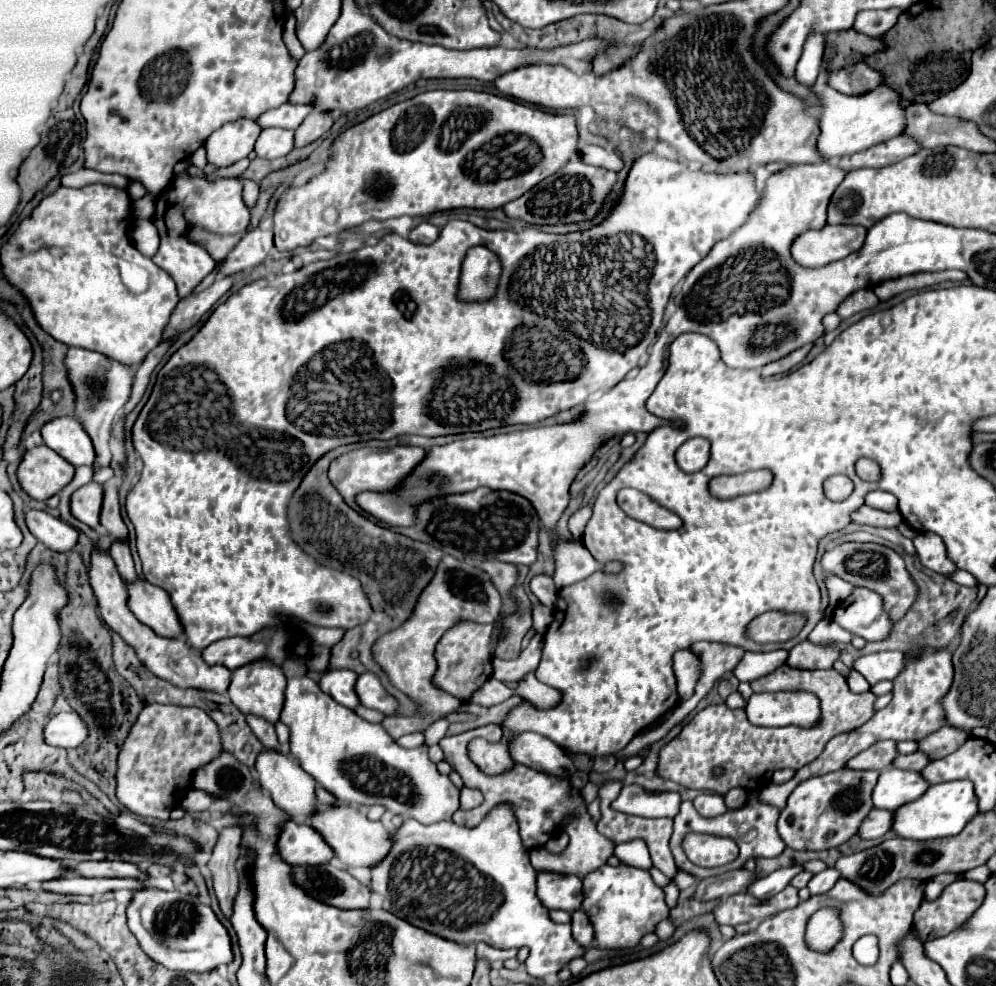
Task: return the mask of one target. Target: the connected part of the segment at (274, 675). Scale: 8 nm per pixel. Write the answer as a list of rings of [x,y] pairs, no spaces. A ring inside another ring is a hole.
[[[258,660],[248,666],[242,666],[234,672],[230,688],[228,688],[228,696],[230,696],[232,704],[244,716],[252,714],[252,716],[268,720],[270,724],[276,724],[280,718],[280,712],[282,712],[282,704],[284,704],[284,688],[286,688],[284,672],[268,660]]]

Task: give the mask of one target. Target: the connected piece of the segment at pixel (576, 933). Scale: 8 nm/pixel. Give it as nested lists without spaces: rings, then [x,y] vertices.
[[[576,910],[572,914],[572,938],[582,946],[588,948],[594,940],[594,928],[584,910]]]

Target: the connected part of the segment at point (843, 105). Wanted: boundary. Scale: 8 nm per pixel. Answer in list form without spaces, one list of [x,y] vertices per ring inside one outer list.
[[[821,67],[820,74],[812,87],[816,98],[820,100],[820,108],[822,108],[822,114],[818,116],[820,134],[816,138],[816,150],[826,162],[836,162],[854,152],[868,150],[870,146],[886,142],[902,132],[904,108],[898,102],[900,100],[898,92],[880,84],[878,88],[874,88],[866,94],[848,96],[828,85],[829,74],[824,67]]]

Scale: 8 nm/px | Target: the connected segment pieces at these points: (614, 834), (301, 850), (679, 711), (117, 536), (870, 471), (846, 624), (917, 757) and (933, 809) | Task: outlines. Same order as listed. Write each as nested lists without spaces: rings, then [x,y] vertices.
[[[602,808],[602,816],[598,820],[598,832],[610,838],[612,842],[628,842],[634,838],[646,840],[650,848],[650,856],[654,866],[664,872],[667,877],[674,878],[677,867],[670,851],[670,837],[673,820],[670,818],[636,818],[626,816],[624,812]]]
[[[288,820],[280,826],[276,848],[278,856],[290,866],[316,866],[328,862],[334,856],[320,832],[316,832],[310,824],[296,824],[294,820]]]
[[[696,642],[690,646],[690,650],[700,658],[700,678],[696,682],[696,690],[694,690],[692,698],[678,704],[678,708],[674,710],[674,714],[678,716],[676,720],[680,720],[688,712],[692,712],[696,708],[696,704],[706,696],[706,692],[714,686],[714,682],[722,674],[732,672],[744,656],[744,650],[740,650],[736,646],[720,646],[714,642]]]
[[[114,488],[104,490],[104,504],[102,504],[102,514],[100,514],[100,524],[108,530],[112,540],[128,540],[128,528],[120,516],[120,502],[118,502],[118,492]]]
[[[860,458],[856,462],[856,472],[858,472],[858,476],[862,480],[876,480],[876,478],[880,478],[880,468],[876,466],[876,462],[872,462],[868,458]]]
[[[854,588],[852,594],[834,610],[834,622],[868,642],[888,636],[892,622],[882,610],[882,598],[868,588]]]
[[[914,752],[914,754],[908,754],[908,756],[896,756],[894,762],[892,762],[892,768],[898,768],[898,770],[916,770],[920,772],[926,764],[928,764],[928,756],[924,752]]]
[[[970,780],[932,784],[920,798],[900,806],[894,812],[892,830],[900,838],[910,838],[910,840],[934,840],[934,838],[956,836],[976,812],[978,812],[978,800],[974,796],[974,786]]]

